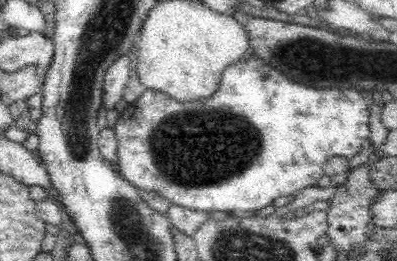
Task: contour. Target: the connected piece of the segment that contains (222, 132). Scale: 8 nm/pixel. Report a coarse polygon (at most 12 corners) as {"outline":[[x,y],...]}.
{"outline":[[257,55],[210,98],[146,90],[114,166],[195,211],[257,211],[368,140],[350,87]]}

